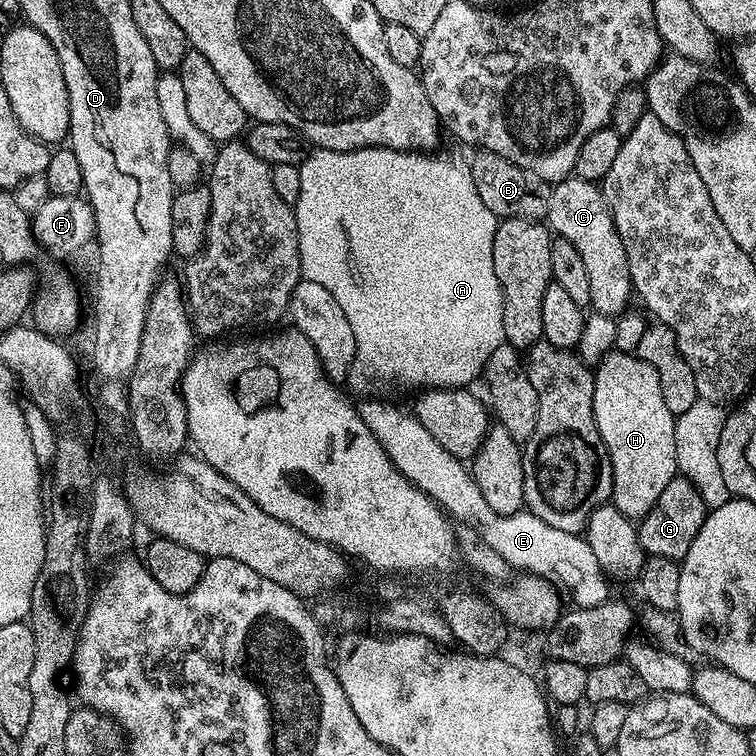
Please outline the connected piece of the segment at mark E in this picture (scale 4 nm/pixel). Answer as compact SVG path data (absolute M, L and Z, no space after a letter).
M370 396L357 399L355 406L362 422L382 443L388 457L395 459L399 450L406 449L403 473L407 480L435 500L454 520L456 518L472 528L480 527L478 535L506 560L512 570L533 576L547 574L561 589L572 588L571 603L578 608L598 606L610 599L607 588L610 581L598 566L598 558L594 558L594 550L590 550L583 535L546 526L542 518L527 510L496 516L494 510L486 506L482 494L478 494L469 467L443 449L413 413Z

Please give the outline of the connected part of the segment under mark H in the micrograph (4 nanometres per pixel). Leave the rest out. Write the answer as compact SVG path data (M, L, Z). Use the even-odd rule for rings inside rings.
M613 350L610 354L606 354L606 358L602 358L600 364L595 365L592 413L594 414L596 429L602 438L602 442L606 446L608 457L610 458L610 466L612 467L612 494L610 503L618 510L622 510L622 514L626 514L633 522L636 522L649 512L654 506L654 502L658 502L662 490L666 490L666 486L670 486L670 482L678 475L678 469L676 467L676 447L674 446L674 426L676 425L676 417L670 414L670 409L666 407L666 402L662 398L662 382L658 382L658 370L654 370L654 366L650 366L650 362L638 358L631 351L620 351L621 350Z

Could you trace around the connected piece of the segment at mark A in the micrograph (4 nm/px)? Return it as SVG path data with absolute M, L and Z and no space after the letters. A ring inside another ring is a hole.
M316 148L305 155L298 165L302 178L302 191L294 206L298 226L298 250L300 251L300 270L303 279L318 282L322 290L334 294L334 302L342 306L350 326L354 330L356 357L347 378L349 385L364 388L375 380L384 384L405 384L415 390L430 388L462 388L471 385L471 380L481 379L486 362L498 346L505 343L502 326L504 292L500 289L498 274L494 274L494 234L498 218L478 198L472 174L467 163L451 160L448 156L434 156L423 151L399 152L393 148L355 148L349 152Z

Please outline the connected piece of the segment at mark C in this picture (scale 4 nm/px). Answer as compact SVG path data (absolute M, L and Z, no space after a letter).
M575 174L553 183L546 223L556 236L566 238L570 246L578 250L582 266L586 266L590 278L591 311L619 317L634 293L630 262L626 262L626 248L622 246L622 238L618 238L618 230L614 226L608 203L604 201L603 191L593 181Z

